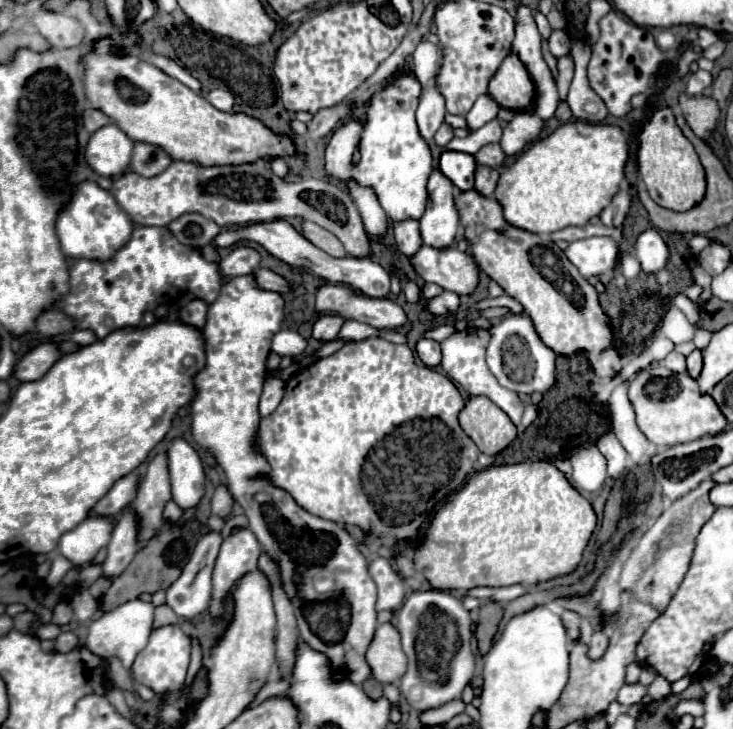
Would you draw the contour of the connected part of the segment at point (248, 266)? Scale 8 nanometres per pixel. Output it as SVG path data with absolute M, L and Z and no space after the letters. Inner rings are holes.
M235 247L219 265L223 277L239 277L257 269L261 255L253 247Z

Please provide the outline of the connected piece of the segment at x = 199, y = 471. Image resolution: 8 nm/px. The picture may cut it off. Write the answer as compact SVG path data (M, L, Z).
M175 439L167 457L173 501L181 509L195 507L205 495L205 471L197 451L185 439Z

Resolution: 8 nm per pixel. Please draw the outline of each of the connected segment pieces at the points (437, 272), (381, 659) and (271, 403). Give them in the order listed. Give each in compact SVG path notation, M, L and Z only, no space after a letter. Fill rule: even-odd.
M423 245L409 261L427 283L437 283L463 297L479 285L479 267L469 253L461 253L457 247L433 249Z
M391 623L377 627L367 649L367 663L371 667L371 675L383 685L397 683L405 675L407 657L401 649L401 637Z
M279 377L267 379L267 381L265 381L265 387L263 387L261 403L259 403L259 411L261 411L261 415L265 417L265 415L273 413L281 399L283 399L283 379L279 379Z

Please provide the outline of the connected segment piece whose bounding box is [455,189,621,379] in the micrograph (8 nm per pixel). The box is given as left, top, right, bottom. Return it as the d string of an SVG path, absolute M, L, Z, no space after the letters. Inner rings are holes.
M475 189L461 191L455 197L455 205L457 205L459 217L461 217L461 225L465 229L465 239L471 247L471 253L473 253L477 265L493 281L497 281L505 289L505 293L515 297L525 307L525 311L531 315L535 329L537 329L539 337L545 341L545 345L561 355L573 355L577 351L585 351L589 355L589 361L593 365L593 375L597 379L615 375L619 371L621 357L619 357L617 349L611 347L609 317L605 315L605 311L601 309L601 305L597 301L595 287L591 283L587 283L581 277L581 273L577 273L577 267L565 257L565 253L553 241L543 239L537 233L529 233L525 229L517 229L517 227L509 225L503 217L501 203L493 197L483 197Z

